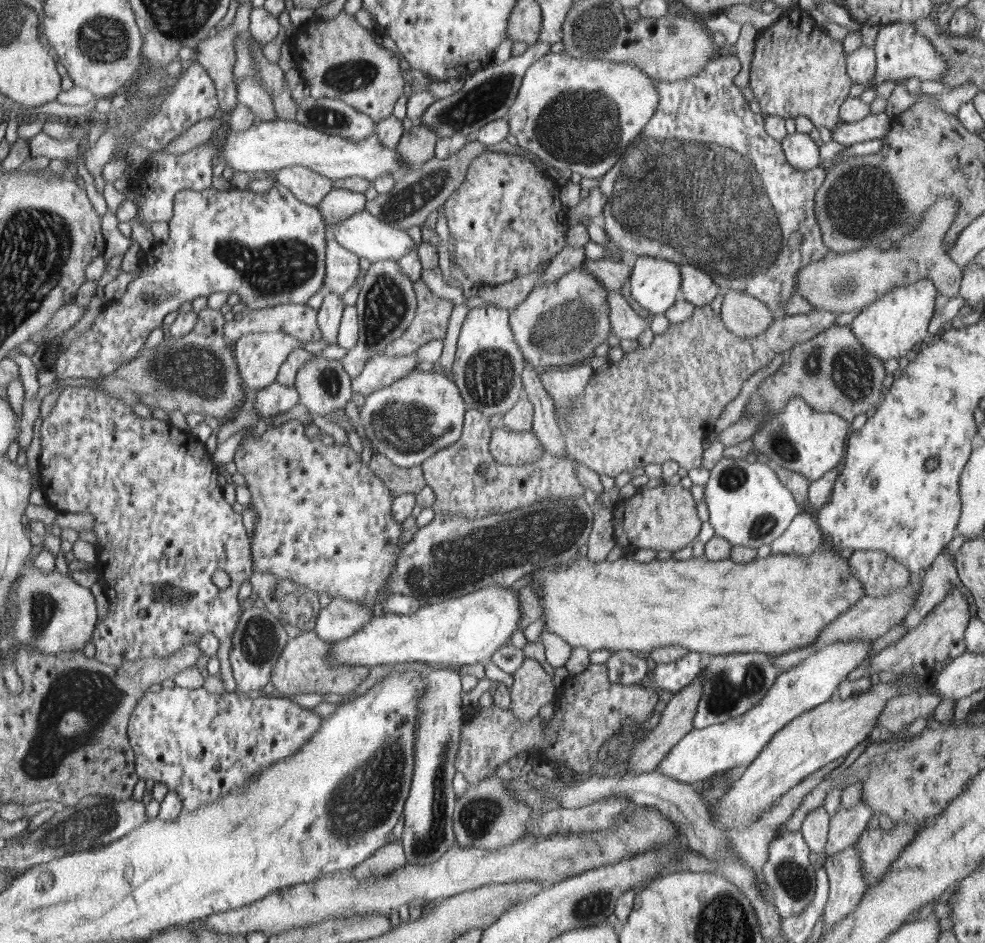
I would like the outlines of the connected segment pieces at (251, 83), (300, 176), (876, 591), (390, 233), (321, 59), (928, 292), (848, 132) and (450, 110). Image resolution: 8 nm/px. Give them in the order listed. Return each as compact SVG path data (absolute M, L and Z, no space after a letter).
M248 76L240 78L236 89L238 89L239 104L248 106L260 122L272 122L277 118L271 95L258 84L256 78L248 78Z
M301 165L280 168L271 177L290 189L304 204L317 205L334 188L336 180Z
M860 549L848 558L850 571L860 580L864 595L879 597L906 587L912 574L883 550Z
M366 209L352 214L347 220L331 227L334 230L335 240L343 248L356 254L358 257L366 258L371 264L384 260L399 262L400 259L410 254L415 248L414 240L412 240L406 230L380 222L380 220L376 219L376 216L372 216Z
M342 11L332 20L312 19L302 24L300 28L294 28L289 50L295 67L301 74L301 80L310 88L311 97L342 100L348 106L367 114L378 123L386 120L392 114L396 100L402 96L402 88L404 88L406 81L400 74L398 60L392 54L394 47L391 46L386 50L386 46L378 46L378 42L374 42L374 38L372 38L370 30L360 26L356 22L354 14L347 14Z
M924 278L915 284L902 285L888 292L883 298L860 311L852 320L850 328L858 342L868 350L869 354L882 362L890 359L906 357L913 346L927 342L928 326L940 297L934 284Z
M885 112L870 113L866 118L856 122L838 122L832 132L832 139L847 146L857 142L866 142L872 137L882 139L890 130L892 118Z
M544 42L529 44L527 51L522 55L510 57L500 65L489 65L476 71L465 79L464 85L457 92L428 106L418 120L420 125L432 127L439 137L449 137L458 133L462 135L477 133L488 122L506 117L517 96L526 69L550 53L550 46L550 43Z

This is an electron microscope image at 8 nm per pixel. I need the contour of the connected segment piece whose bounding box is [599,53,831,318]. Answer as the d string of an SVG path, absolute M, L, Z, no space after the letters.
M719 53L718 56L710 58L708 64L704 66L702 72L698 72L692 78L686 80L676 80L676 82L657 81L656 89L660 92L659 108L648 124L636 136L632 143L629 143L618 162L601 179L599 187L606 195L606 204L603 208L603 215L606 221L605 230L610 237L612 247L618 251L636 252L639 257L647 255L656 259L668 260L676 264L691 264L696 268L704 270L718 282L723 291L745 293L761 302L764 302L774 313L775 318L785 316L785 302L795 293L796 273L800 268L821 260L831 251L823 244L821 231L818 226L818 219L814 214L814 193L824 182L827 170L822 166L812 168L812 170L796 170L790 162L784 148L780 142L776 142L775 137L766 134L764 130L764 118L762 114L752 114L750 106L744 96L740 94L737 86L734 86L734 78L740 74L742 66L738 62L738 57L732 54Z

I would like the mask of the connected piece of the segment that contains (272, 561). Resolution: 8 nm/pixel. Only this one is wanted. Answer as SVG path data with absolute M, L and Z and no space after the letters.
M292 419L277 427L268 426L260 437L253 436L253 432L246 434L236 448L233 461L237 466L237 472L246 479L245 485L249 488L252 497L251 504L256 509L258 521L252 536L252 555L254 555L256 571L266 571L266 573L272 573L280 579L290 579L296 584L300 584L300 588L301 586L307 586L318 595L327 592L332 598L342 597L342 599L360 601L360 603L364 601L366 605L375 609L375 615L380 614L384 599L392 594L392 592L384 590L386 579L388 579L388 575L392 575L396 559L400 558L400 551L406 543L402 542L400 538L404 531L402 522L396 522L391 511L394 496L391 495L384 482L372 472L368 464L362 462L360 453L356 452L348 442L342 445L335 443L324 445L318 437L308 438L305 434L305 425L296 419Z

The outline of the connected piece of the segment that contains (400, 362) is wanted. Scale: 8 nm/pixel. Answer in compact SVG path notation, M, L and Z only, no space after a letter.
M416 351L395 358L377 354L372 361L366 363L362 373L352 379L352 394L362 394L366 397L414 372L414 367L418 364L415 356Z

